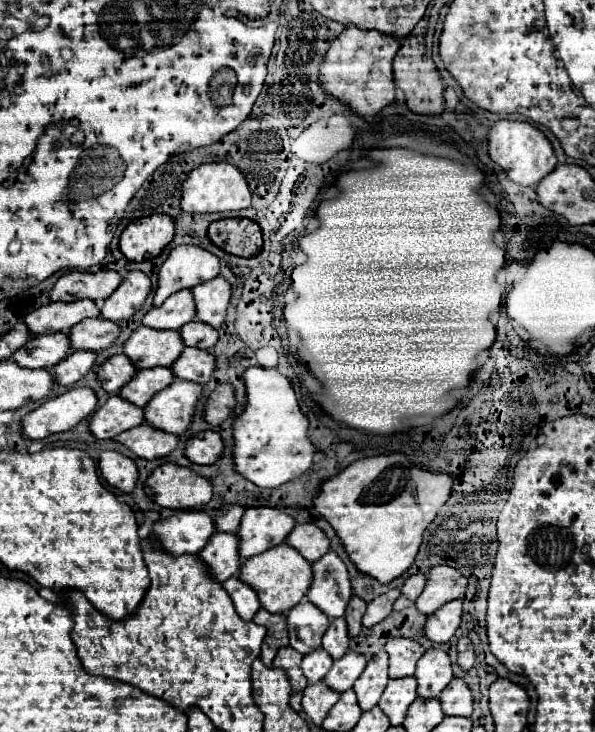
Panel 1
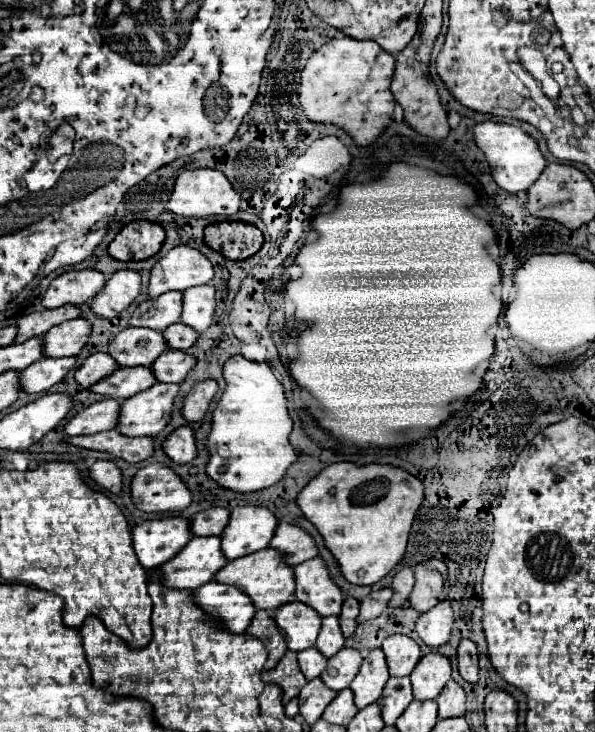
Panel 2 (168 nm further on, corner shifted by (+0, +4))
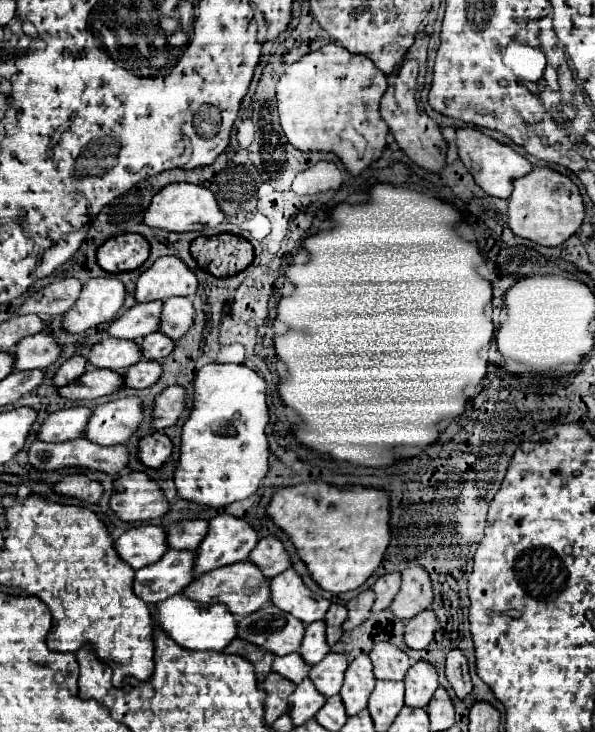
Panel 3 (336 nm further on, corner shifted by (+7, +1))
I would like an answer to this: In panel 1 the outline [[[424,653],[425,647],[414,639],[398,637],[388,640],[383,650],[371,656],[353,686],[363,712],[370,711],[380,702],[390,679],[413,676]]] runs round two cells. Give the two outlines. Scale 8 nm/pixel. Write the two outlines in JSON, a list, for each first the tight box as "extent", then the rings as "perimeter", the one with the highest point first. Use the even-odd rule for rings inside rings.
[{"extent":[385,637,425,679],"perimeter":[[[398,637],[386,642],[385,651],[389,655],[389,676],[391,679],[413,676],[416,672],[416,664],[425,647],[414,639]]]},{"extent":[353,649,390,712],"perimeter":[[[383,649],[367,660],[366,669],[353,686],[363,712],[370,711],[380,702],[380,697],[390,679],[389,655]]]}]

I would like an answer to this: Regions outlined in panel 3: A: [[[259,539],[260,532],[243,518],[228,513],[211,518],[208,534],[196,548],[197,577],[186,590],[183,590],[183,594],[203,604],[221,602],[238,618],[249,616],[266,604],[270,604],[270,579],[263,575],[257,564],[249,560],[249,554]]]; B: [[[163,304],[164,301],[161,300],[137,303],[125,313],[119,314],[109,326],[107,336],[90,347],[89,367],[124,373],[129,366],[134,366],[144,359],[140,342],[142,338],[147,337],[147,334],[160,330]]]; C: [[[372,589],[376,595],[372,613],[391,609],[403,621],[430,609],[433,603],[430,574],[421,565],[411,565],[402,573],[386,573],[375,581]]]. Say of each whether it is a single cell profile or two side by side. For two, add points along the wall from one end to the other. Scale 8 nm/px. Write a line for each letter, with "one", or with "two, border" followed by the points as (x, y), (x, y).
A: two, border (248, 559), (215, 567), (197, 576)
B: two, border (107, 335), (137, 340), (139, 342)
C: two, border (402, 573), (400, 588), (391, 600), (390, 608)

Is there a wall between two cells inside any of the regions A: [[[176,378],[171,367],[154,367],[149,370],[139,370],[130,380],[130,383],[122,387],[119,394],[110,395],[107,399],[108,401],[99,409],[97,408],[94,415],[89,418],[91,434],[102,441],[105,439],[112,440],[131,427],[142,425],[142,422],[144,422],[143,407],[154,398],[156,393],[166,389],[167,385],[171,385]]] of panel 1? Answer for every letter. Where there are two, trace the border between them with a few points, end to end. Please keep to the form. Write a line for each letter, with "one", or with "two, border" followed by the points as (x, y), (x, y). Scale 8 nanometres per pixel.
A: two, border (118, 394), (130, 401), (142, 407)

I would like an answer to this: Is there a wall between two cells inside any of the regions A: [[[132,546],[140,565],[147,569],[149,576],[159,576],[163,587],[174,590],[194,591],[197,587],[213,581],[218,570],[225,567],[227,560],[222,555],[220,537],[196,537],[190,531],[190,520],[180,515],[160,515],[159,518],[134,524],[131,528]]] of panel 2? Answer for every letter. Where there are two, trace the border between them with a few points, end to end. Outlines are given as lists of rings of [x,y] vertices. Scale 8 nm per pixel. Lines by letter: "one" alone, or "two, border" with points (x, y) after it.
A: two, border (193, 536), (172, 558), (148, 571)

